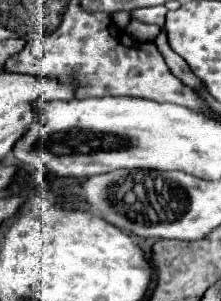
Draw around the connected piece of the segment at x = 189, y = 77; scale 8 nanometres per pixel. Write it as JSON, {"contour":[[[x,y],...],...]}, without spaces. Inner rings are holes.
{"contour":[[[162,30],[162,32],[156,36],[154,44],[156,44],[156,48],[160,50],[160,54],[164,56],[164,60],[166,60],[166,64],[168,64],[170,72],[172,72],[176,78],[180,78],[180,80],[182,80],[186,86],[190,86],[190,88],[204,88],[202,82],[198,82],[198,78],[196,78],[194,72],[190,70],[190,66],[186,66],[186,60],[180,58],[180,56],[170,48],[168,38],[166,38],[166,30]]]}

